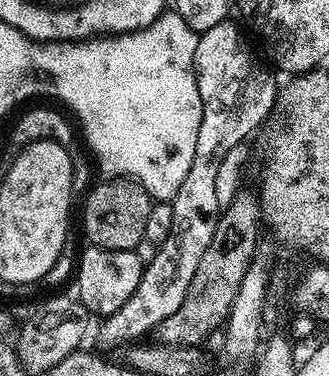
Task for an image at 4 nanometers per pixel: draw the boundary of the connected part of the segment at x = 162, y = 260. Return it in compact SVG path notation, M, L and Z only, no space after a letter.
M232 19L224 20L198 35L193 67L200 102L203 103L203 118L200 119L196 138L195 158L191 160L191 167L171 201L174 215L171 234L158 245L154 261L144 265L139 285L131 298L115 313L100 321L97 340L103 348L136 343L178 310L217 229L220 208L215 189L221 162L231 148L244 143L253 130L260 129L274 106L278 83L271 71L259 64L253 65L245 40L234 22Z

